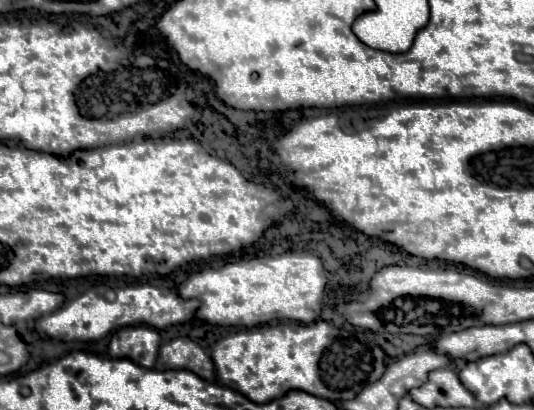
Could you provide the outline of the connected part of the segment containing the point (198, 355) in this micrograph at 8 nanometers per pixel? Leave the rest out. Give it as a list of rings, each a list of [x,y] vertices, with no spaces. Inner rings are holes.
[[[178,338],[160,348],[160,356],[156,362],[158,370],[170,370],[170,368],[184,368],[206,382],[216,382],[216,372],[214,372],[214,362],[212,358],[204,352],[202,346],[198,346],[190,338]]]

